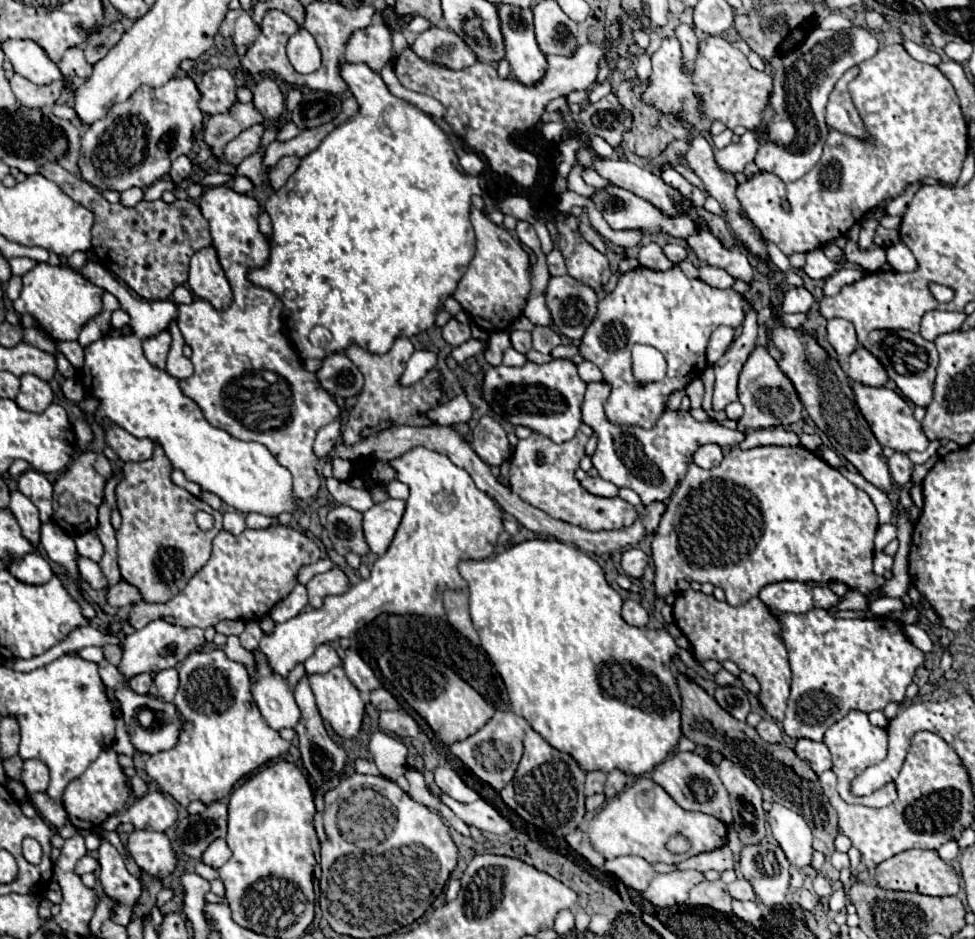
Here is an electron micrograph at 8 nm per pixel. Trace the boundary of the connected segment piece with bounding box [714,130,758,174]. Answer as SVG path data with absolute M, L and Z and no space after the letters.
M748 130L738 144L730 144L722 150L714 150L714 160L722 172L736 174L742 172L744 166L754 160L756 150L758 150L758 136L752 130Z

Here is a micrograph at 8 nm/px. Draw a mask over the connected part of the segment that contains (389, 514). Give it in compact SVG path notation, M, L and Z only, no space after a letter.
M388 498L380 504L374 504L368 512L364 512L364 536L374 554L382 556L388 550L394 532L402 520L404 508L404 500Z

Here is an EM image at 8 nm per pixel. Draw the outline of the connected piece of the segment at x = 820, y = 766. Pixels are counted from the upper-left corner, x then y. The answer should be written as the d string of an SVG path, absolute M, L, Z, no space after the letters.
M798 740L796 742L796 748L794 752L798 754L798 758L802 758L804 762L810 764L810 768L816 772L816 774L822 774L824 770L830 770L832 768L832 762L830 762L830 750L824 742L814 742L814 740Z

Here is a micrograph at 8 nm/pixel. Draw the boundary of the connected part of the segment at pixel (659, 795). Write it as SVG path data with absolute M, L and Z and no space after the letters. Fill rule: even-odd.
M640 776L634 786L630 786L624 794L606 802L606 806L592 818L590 828L590 844L596 852L600 852L606 860L634 854L642 856L648 862L666 862L676 864L684 858L696 856L700 852L716 850L726 844L726 824L716 820L714 816L702 812L688 812L680 808L652 778ZM682 834L690 840L690 850L686 854L672 854L666 848L668 838Z

